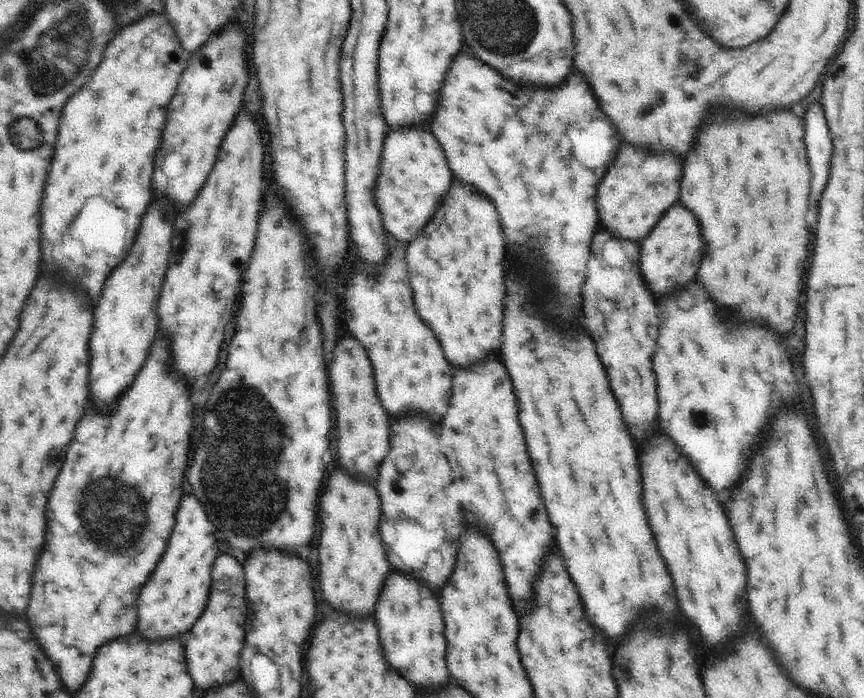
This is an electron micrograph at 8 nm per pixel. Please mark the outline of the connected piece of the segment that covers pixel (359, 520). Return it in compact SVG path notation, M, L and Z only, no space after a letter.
M336 468L320 494L320 588L328 604L356 616L374 612L390 562L380 540L380 498L366 479L354 478Z

